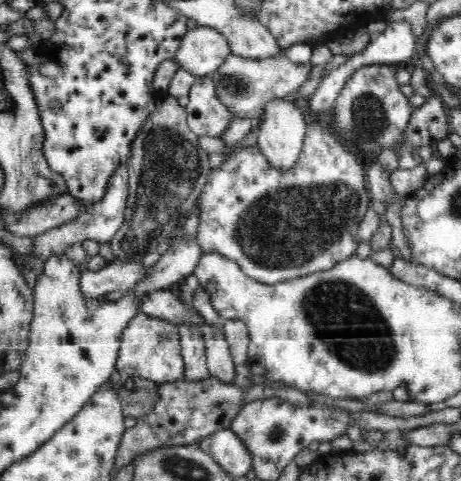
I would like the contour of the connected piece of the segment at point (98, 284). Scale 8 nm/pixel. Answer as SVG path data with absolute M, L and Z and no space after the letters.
M115 258L101 270L80 272L79 284L82 294L90 299L104 297L108 292L117 290L127 292L135 289L147 276L147 268L142 263L121 262Z

